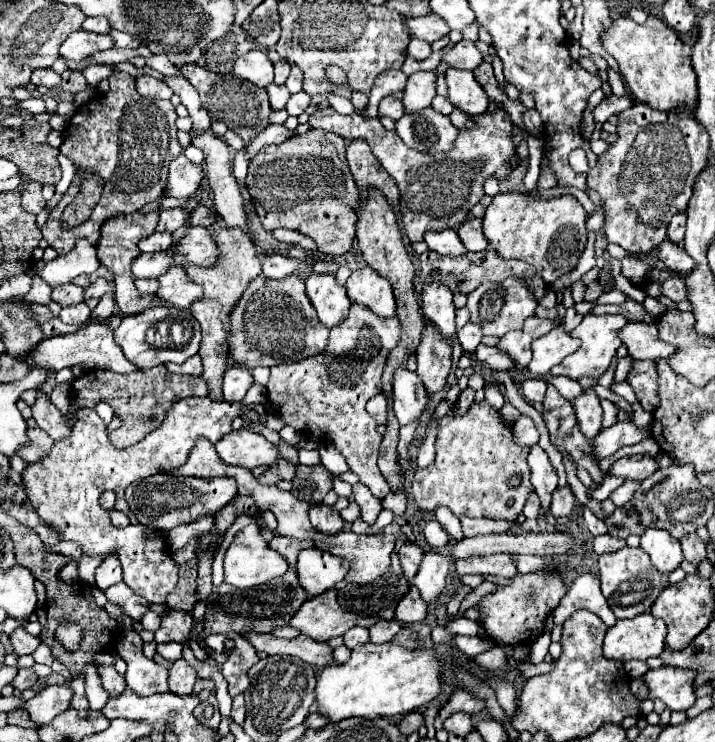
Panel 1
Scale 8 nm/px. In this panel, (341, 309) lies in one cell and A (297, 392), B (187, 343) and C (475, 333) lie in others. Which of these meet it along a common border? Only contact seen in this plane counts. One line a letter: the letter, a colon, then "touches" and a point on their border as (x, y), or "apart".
A: touches (343, 318)
B: apart
C: apart

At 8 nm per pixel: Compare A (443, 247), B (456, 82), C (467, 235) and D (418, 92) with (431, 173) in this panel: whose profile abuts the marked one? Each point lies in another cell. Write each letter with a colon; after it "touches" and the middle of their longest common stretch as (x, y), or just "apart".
A: touches (437, 231)
B: touches (478, 113)
C: touches (463, 222)
D: apart

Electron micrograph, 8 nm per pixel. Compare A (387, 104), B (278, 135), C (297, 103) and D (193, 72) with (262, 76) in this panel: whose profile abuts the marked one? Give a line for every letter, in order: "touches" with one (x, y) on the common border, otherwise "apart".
A: apart
B: apart
C: apart
D: touches (248, 81)

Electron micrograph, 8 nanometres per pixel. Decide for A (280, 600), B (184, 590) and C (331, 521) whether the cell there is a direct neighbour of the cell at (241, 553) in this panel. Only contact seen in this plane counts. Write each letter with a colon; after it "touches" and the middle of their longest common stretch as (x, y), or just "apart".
A: touches (255, 586)
B: apart
C: apart

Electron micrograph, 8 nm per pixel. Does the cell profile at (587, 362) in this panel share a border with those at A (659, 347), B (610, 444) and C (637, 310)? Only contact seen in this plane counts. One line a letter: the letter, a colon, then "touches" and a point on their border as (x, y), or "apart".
A: touches (619, 332)
B: apart
C: touches (612, 313)

